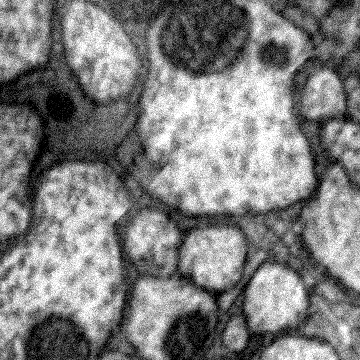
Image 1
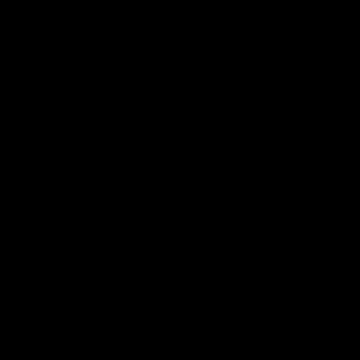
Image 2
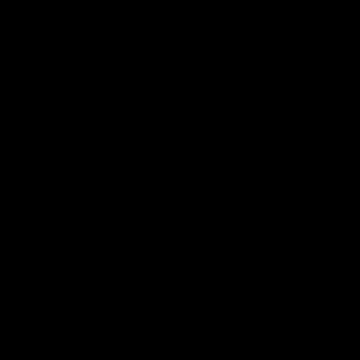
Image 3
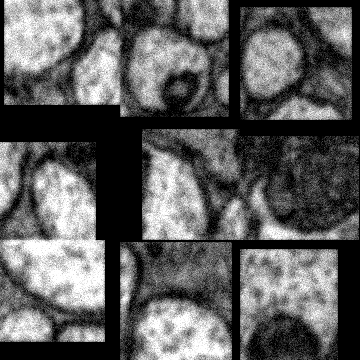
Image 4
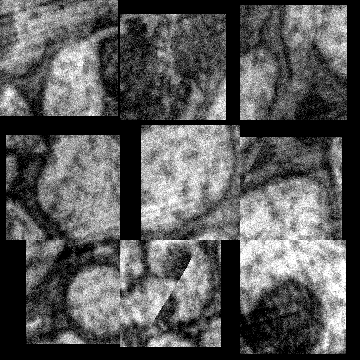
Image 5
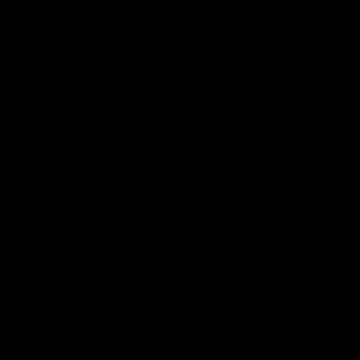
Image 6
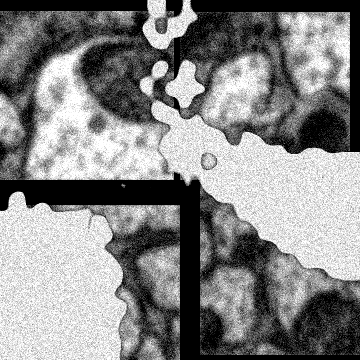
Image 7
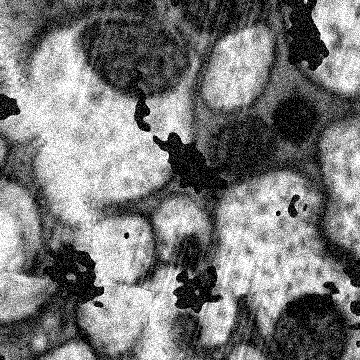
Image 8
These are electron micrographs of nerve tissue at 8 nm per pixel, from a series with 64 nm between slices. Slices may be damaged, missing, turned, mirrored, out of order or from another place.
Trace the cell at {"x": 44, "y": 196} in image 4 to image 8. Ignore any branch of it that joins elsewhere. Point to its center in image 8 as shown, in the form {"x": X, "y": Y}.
{"x": 239, "y": 67}

